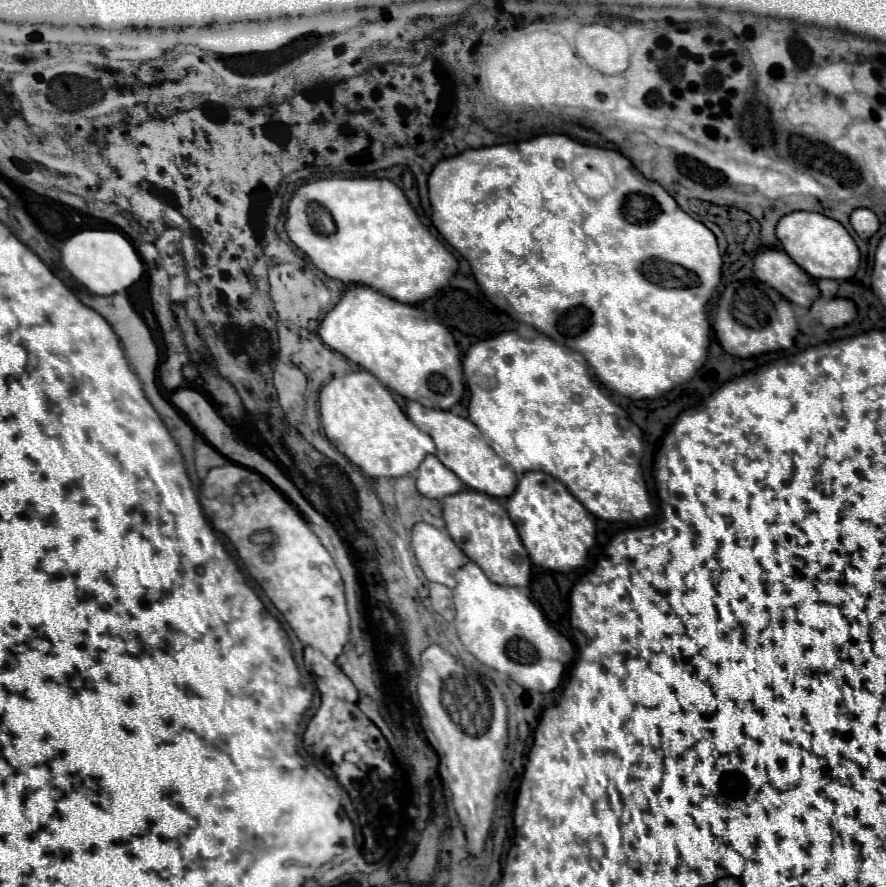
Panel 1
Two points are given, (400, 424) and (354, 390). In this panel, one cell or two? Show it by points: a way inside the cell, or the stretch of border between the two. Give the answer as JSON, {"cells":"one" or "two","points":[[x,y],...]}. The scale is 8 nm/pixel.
{"cells":"one","points":[[369,413]]}

